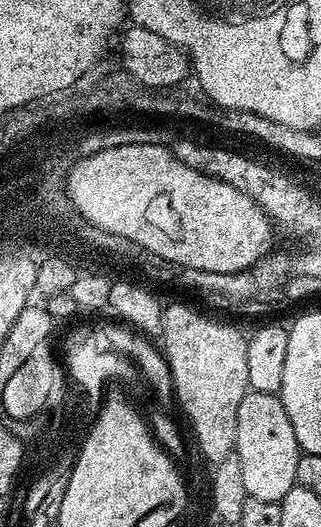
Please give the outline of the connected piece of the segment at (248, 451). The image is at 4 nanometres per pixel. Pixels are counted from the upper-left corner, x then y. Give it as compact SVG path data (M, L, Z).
M248 389L247 395L241 400L241 408L237 408L237 436L233 453L241 460L241 476L245 480L248 498L278 503L285 496L285 492L295 486L297 460L301 451L297 444L297 435L293 432L293 424L289 424L289 412L285 412L285 404L278 394Z

